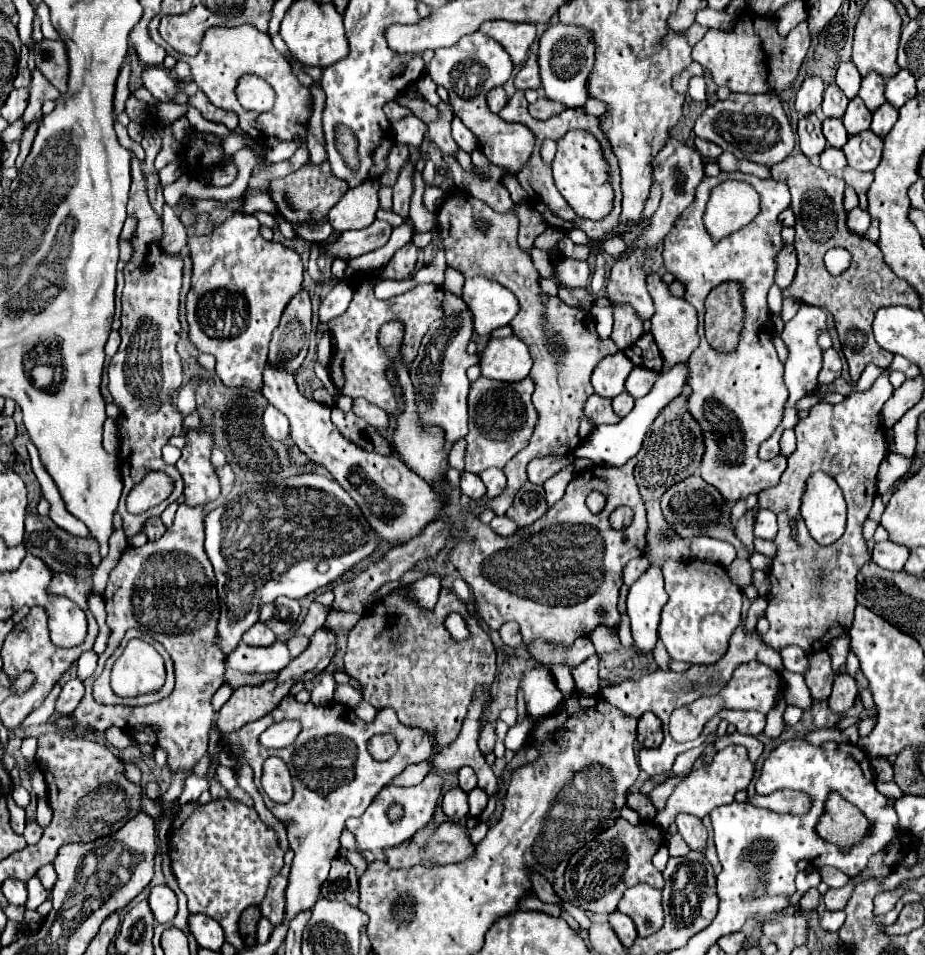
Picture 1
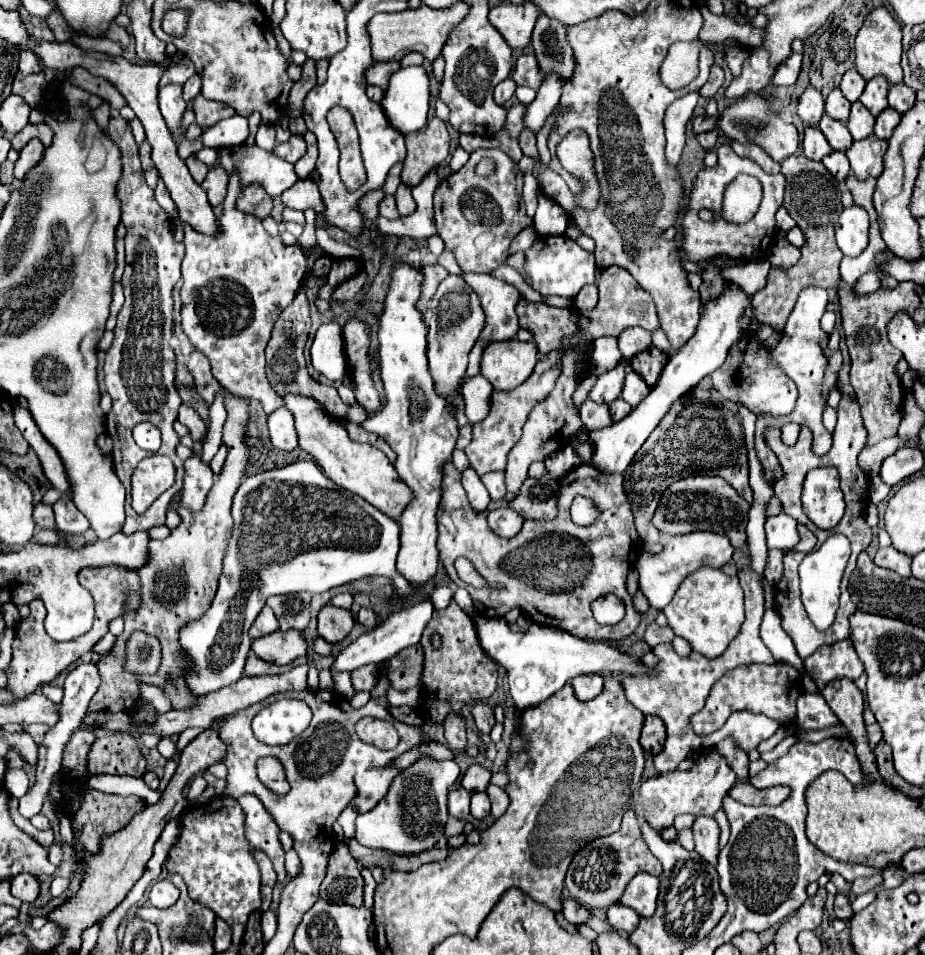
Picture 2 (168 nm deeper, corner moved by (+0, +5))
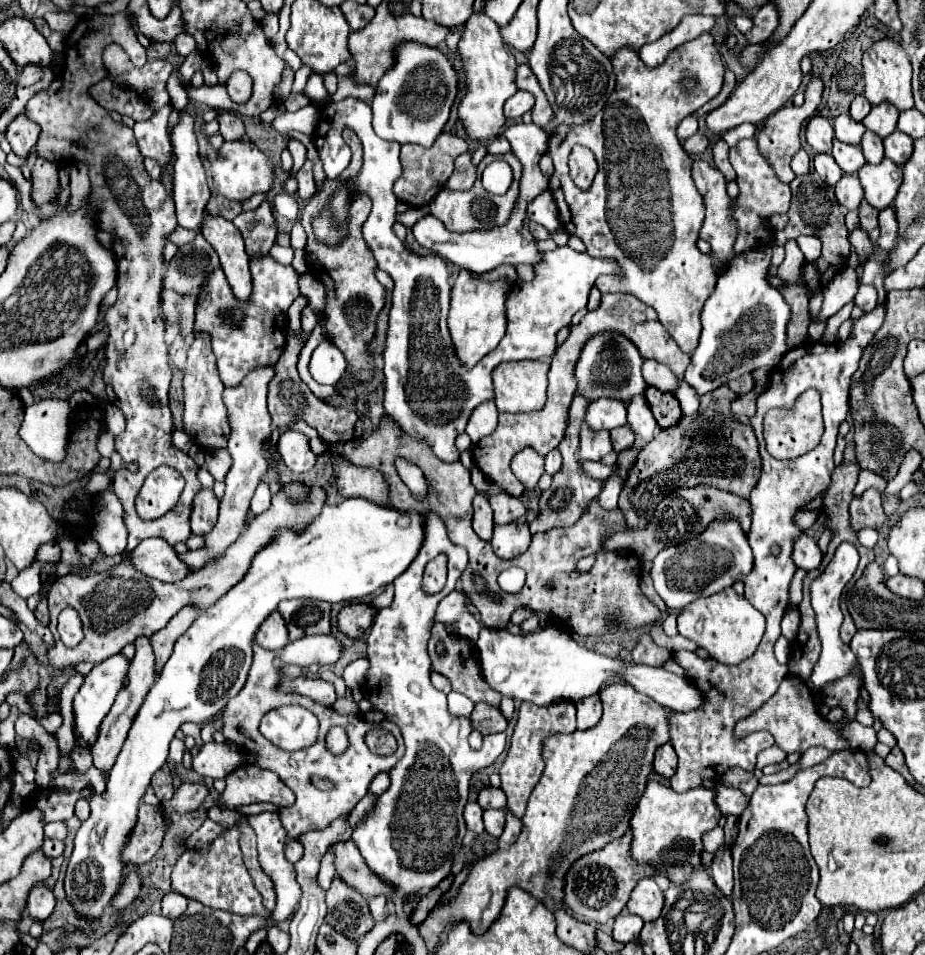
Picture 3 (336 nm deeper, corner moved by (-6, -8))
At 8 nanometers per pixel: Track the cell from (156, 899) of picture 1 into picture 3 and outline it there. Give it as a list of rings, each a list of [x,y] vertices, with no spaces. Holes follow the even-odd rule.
[[[169,891],[161,901],[161,915],[167,919],[177,919],[185,913],[187,899],[175,891]]]

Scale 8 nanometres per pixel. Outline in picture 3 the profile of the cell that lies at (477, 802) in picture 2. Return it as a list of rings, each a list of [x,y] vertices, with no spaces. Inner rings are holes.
[[[485,809],[483,811],[483,823],[485,823],[485,831],[493,837],[499,837],[505,825],[505,811],[497,811],[497,809]]]

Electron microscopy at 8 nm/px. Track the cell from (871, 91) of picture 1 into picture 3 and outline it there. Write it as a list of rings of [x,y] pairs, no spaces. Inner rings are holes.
[[[883,103],[871,109],[871,113],[863,119],[863,125],[873,133],[877,133],[879,137],[887,137],[897,129],[897,117],[899,117],[899,111],[895,109],[895,105]]]

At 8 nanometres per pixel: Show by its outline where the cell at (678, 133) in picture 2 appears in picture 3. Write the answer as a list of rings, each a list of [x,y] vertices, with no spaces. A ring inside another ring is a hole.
[[[685,117],[685,119],[679,123],[679,127],[677,127],[677,139],[679,139],[679,141],[685,141],[685,139],[689,139],[695,131],[697,131],[697,119],[695,119],[695,117]]]

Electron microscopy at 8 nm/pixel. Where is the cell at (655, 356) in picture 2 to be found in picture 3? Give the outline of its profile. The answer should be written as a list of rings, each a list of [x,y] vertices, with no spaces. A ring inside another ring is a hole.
[[[647,387],[645,389],[645,397],[649,401],[649,407],[659,423],[661,429],[669,427],[669,425],[675,425],[681,417],[681,407],[679,407],[679,401],[675,395],[671,393],[659,393],[659,389],[651,389]]]

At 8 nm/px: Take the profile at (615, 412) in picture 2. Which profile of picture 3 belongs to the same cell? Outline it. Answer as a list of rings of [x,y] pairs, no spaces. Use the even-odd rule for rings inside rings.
[[[623,425],[623,427],[611,431],[611,441],[613,441],[613,451],[619,453],[635,443],[635,433],[631,433],[629,425]]]

